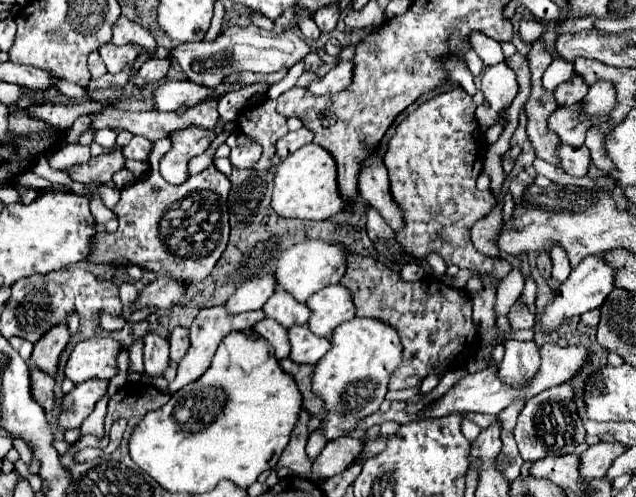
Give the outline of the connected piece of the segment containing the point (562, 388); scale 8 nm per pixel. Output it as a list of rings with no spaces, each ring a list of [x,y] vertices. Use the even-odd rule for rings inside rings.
[[[560,384],[536,394],[526,402],[518,416],[518,424],[514,428],[514,438],[518,442],[520,456],[528,462],[546,458],[546,456],[564,456],[572,454],[574,448],[586,442],[586,430],[582,428],[582,420],[578,416],[578,408],[574,404],[574,386]]]

